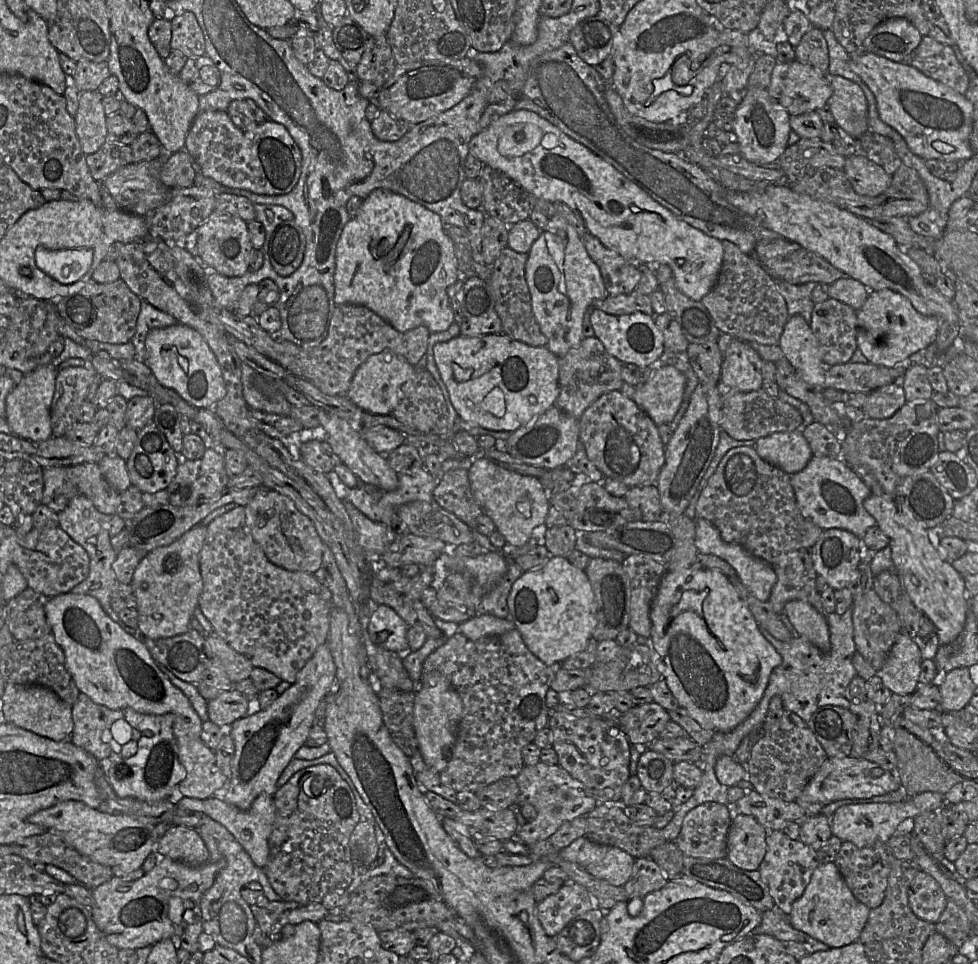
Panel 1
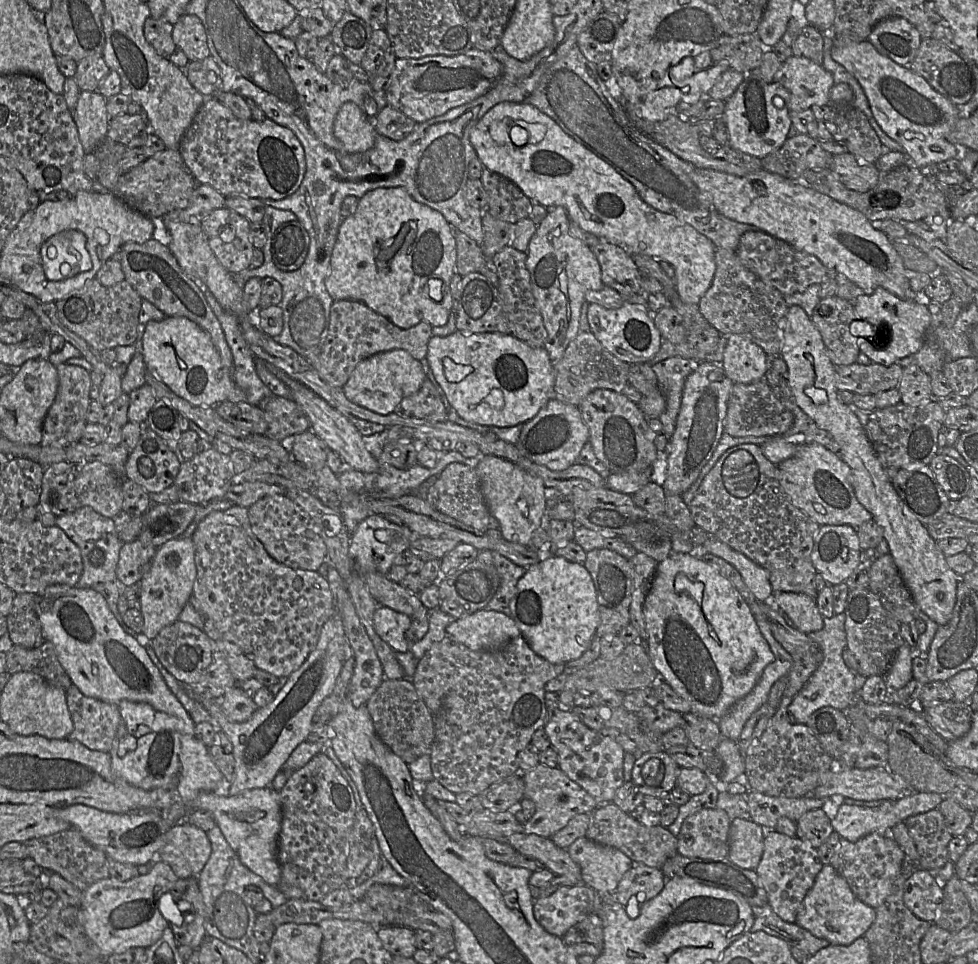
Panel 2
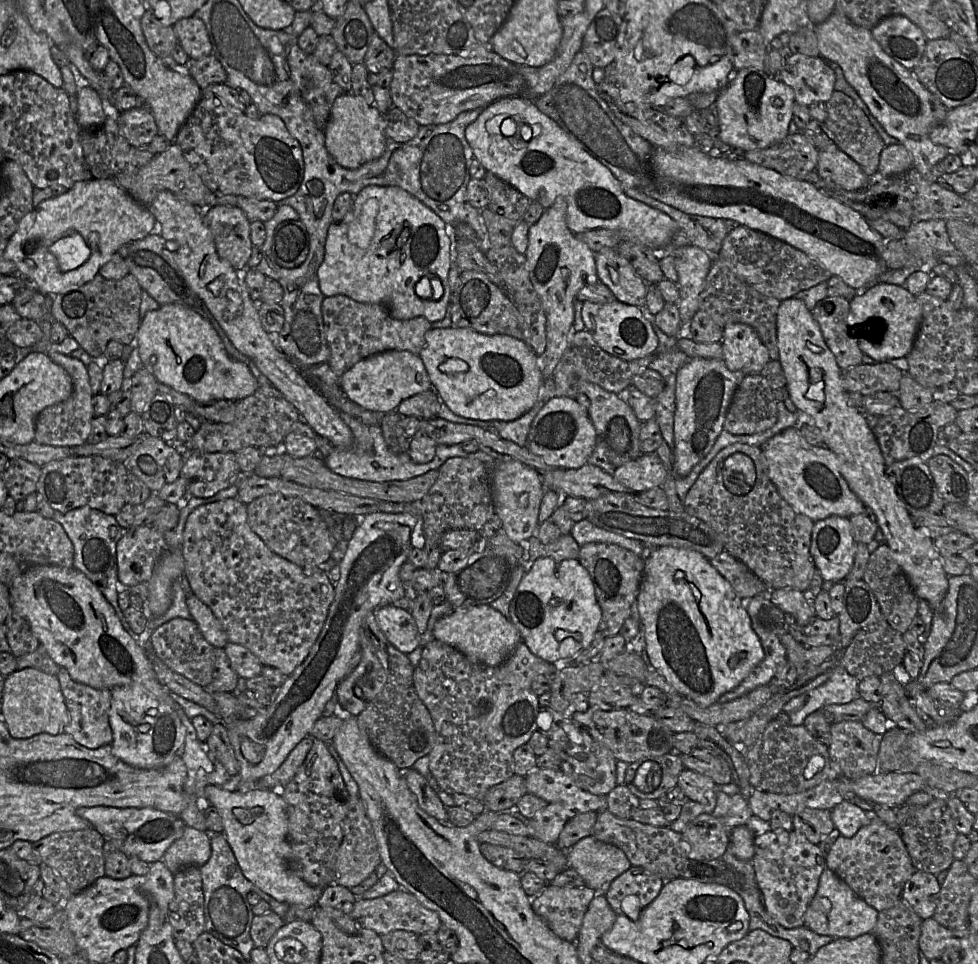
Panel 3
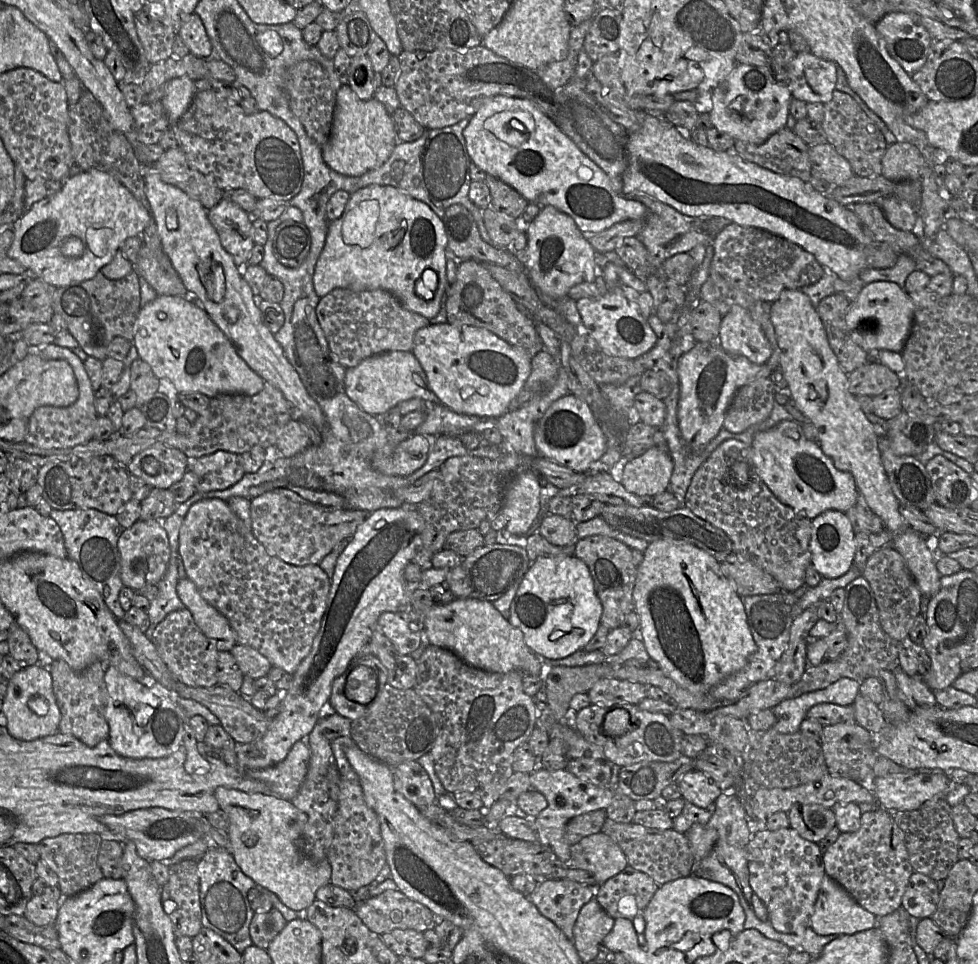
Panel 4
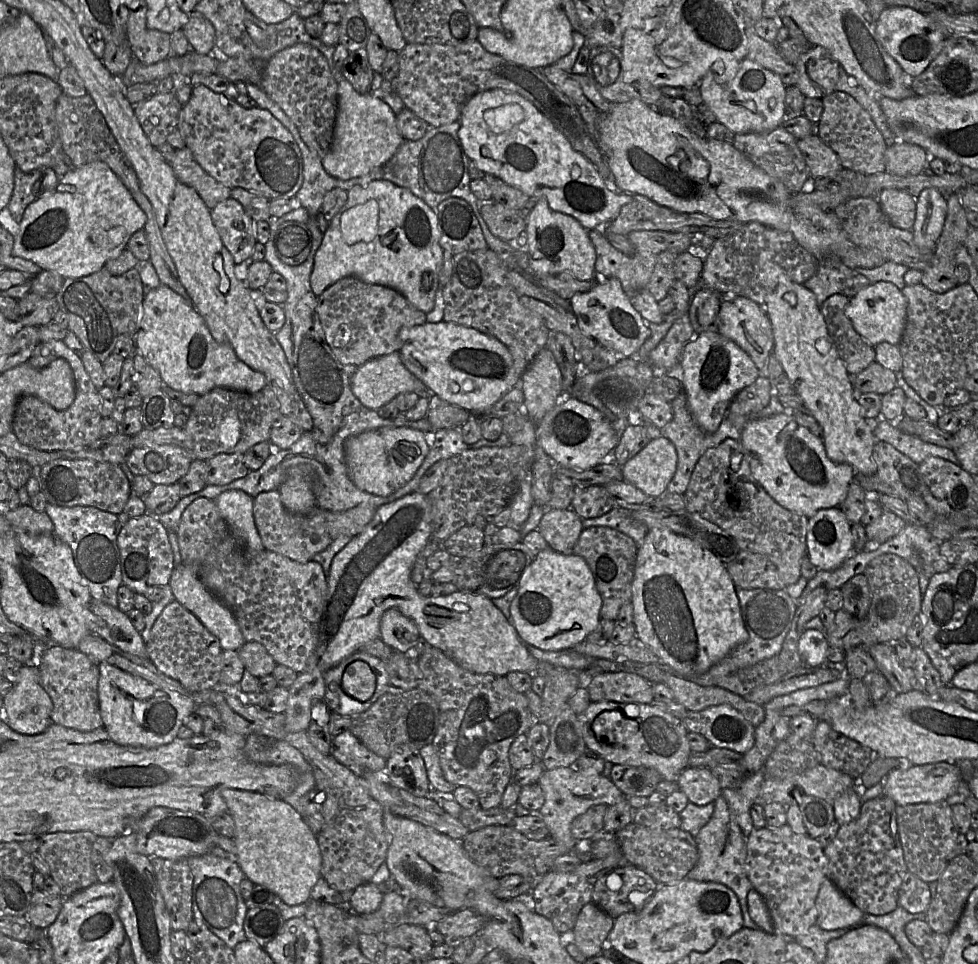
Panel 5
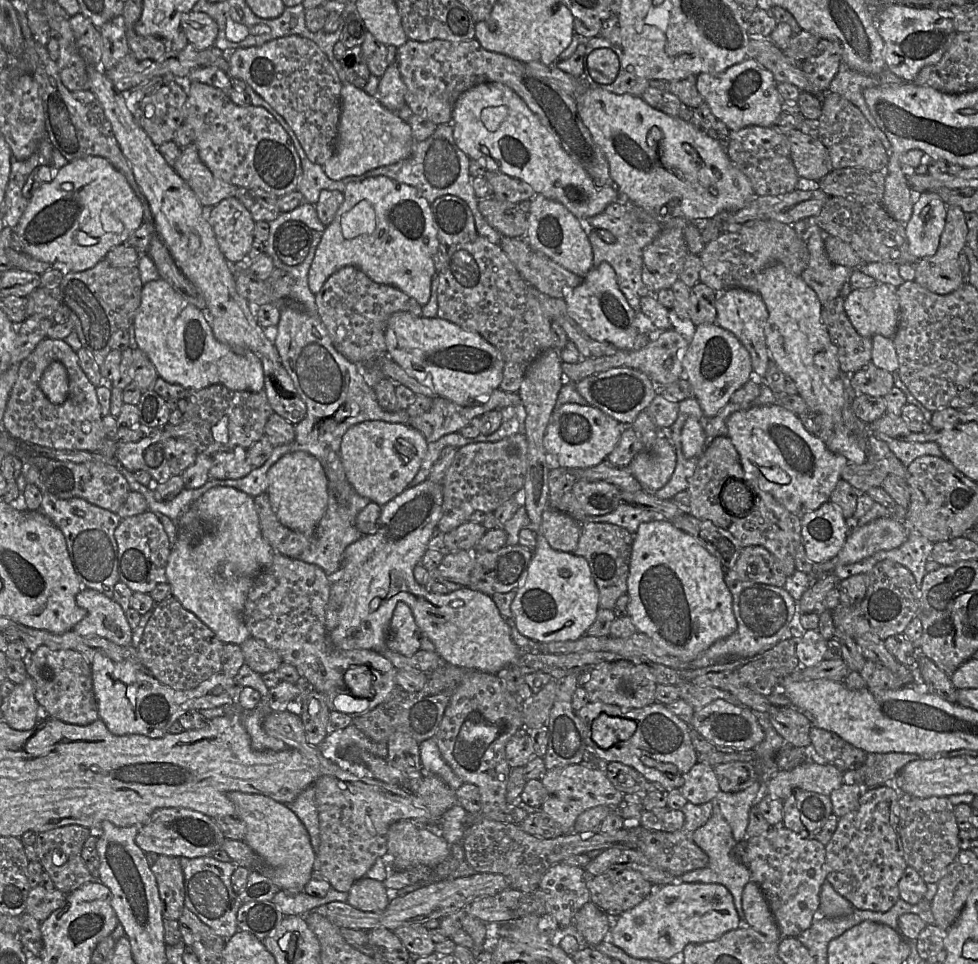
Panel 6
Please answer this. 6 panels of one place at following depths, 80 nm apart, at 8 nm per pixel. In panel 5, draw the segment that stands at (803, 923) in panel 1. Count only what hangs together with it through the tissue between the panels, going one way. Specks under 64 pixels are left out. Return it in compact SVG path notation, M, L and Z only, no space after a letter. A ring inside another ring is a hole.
M826 876L821 883L815 905L816 924L824 930L862 926L864 912L856 907Z

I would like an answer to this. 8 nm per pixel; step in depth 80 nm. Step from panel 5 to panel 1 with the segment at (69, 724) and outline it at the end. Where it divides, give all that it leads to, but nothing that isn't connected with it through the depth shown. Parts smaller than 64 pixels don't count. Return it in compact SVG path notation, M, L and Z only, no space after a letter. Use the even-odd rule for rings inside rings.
M80 692L76 702L71 706L73 731L70 741L94 756L98 761L111 753L111 741L123 745L132 739L132 727L125 721L123 710L110 709L93 702Z

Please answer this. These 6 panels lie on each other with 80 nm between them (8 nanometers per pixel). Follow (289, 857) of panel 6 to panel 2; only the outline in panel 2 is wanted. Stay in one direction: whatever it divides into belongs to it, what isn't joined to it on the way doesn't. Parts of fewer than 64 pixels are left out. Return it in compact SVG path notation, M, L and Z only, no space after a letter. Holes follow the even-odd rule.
M255 788L234 796L220 796L214 791L200 792L191 807L176 801L160 814L171 828L185 820L191 810L209 811L221 829L225 839L236 852L241 862L272 886L278 886L281 869L277 859L277 846L282 823L282 808L279 791L272 788Z

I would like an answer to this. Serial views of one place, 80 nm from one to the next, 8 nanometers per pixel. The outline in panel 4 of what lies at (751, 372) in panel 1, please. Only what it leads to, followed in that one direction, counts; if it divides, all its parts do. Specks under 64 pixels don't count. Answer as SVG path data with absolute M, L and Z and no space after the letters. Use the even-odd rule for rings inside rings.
M738 305L722 317L718 344L725 352L745 356L757 365L767 364L771 356L771 345L760 324Z

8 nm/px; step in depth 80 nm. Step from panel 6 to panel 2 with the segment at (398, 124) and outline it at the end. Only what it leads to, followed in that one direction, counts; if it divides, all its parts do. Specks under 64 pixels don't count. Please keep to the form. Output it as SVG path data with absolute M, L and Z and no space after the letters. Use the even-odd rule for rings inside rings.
M346 102L334 119L333 133L347 152L362 153L373 147L377 131L361 107Z

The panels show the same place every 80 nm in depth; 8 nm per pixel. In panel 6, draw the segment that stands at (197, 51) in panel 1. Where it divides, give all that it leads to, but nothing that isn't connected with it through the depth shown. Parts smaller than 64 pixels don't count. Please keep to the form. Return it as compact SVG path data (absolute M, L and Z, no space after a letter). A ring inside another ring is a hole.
M190 12L181 21L181 29L188 41L199 51L215 46L217 22L204 12Z

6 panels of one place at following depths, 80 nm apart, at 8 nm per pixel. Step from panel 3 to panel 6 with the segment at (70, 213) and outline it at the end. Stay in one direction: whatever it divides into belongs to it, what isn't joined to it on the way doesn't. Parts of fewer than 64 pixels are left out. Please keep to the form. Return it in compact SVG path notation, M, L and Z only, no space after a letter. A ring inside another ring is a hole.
M86 156L69 161L60 168L50 183L43 184L29 203L15 227L23 251L29 256L52 264L53 268L80 272L94 267L113 247L126 243L144 222L144 207L125 176L107 159Z

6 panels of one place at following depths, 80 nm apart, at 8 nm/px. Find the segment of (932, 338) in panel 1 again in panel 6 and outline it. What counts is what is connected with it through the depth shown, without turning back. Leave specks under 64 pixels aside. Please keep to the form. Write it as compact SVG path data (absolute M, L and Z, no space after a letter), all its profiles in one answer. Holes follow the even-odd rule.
M877 283L873 287L852 290L845 297L844 308L853 327L861 336L872 338L879 334L892 339L895 336L900 311L896 287Z

